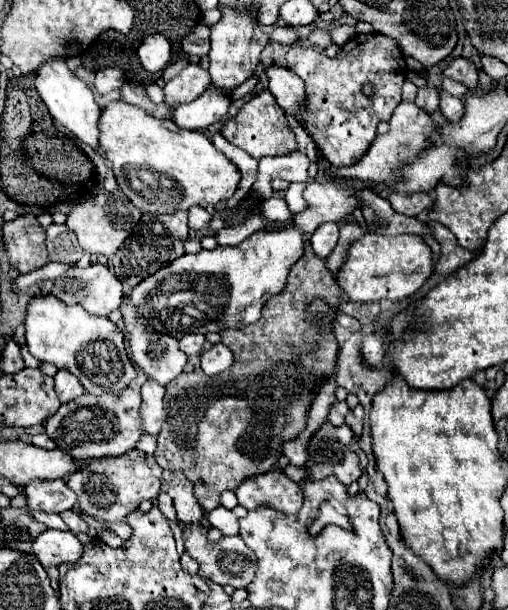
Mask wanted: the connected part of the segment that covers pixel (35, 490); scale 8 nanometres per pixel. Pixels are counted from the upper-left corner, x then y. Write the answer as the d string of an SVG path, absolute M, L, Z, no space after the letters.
M33 480L25 486L27 508L43 512L65 512L71 510L77 496L67 488L63 480Z

